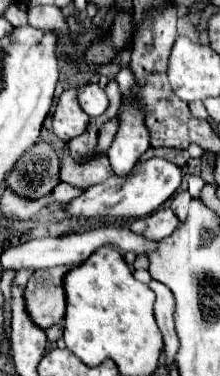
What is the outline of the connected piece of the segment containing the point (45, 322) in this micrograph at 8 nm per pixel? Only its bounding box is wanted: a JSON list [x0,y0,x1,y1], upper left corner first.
[26,265,78,329]

